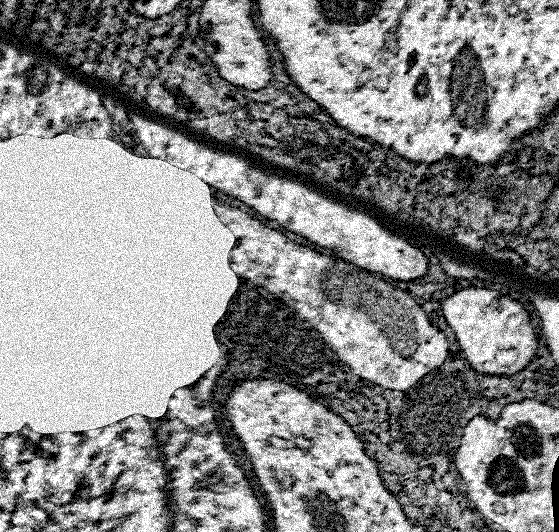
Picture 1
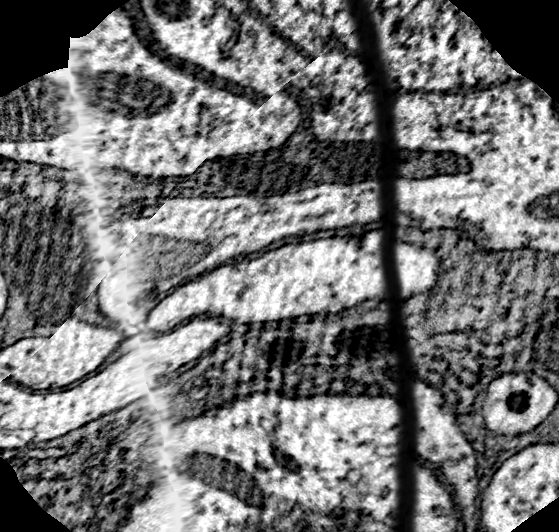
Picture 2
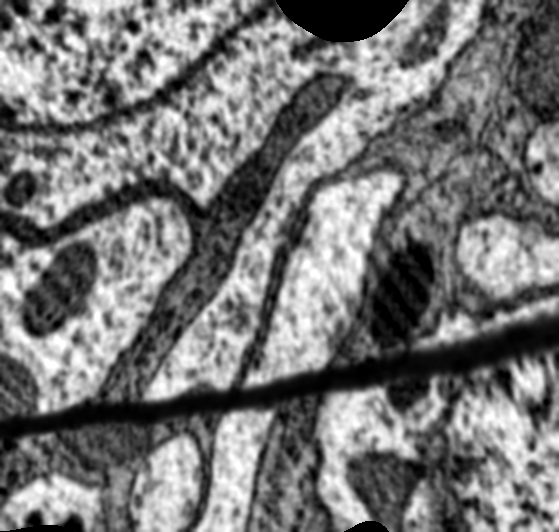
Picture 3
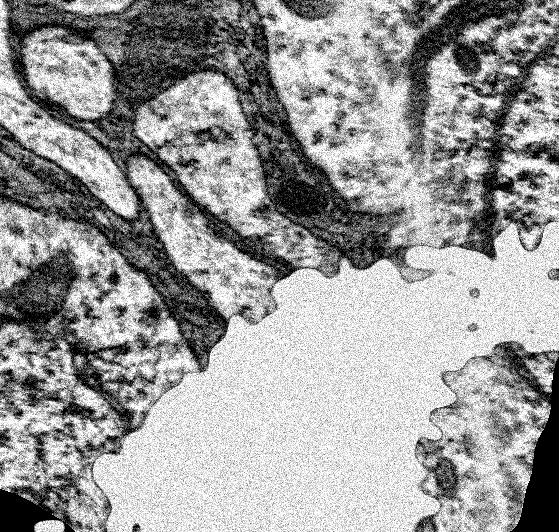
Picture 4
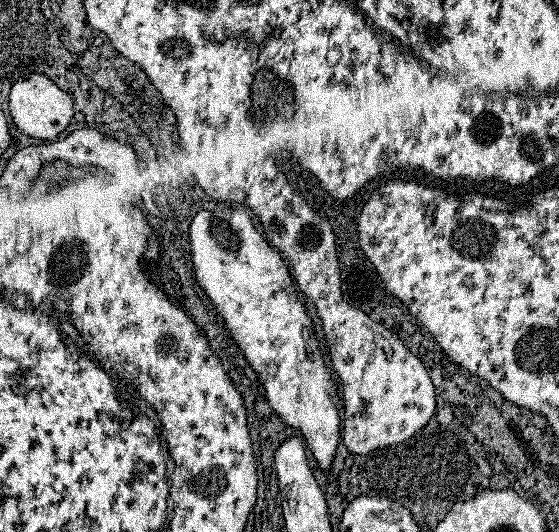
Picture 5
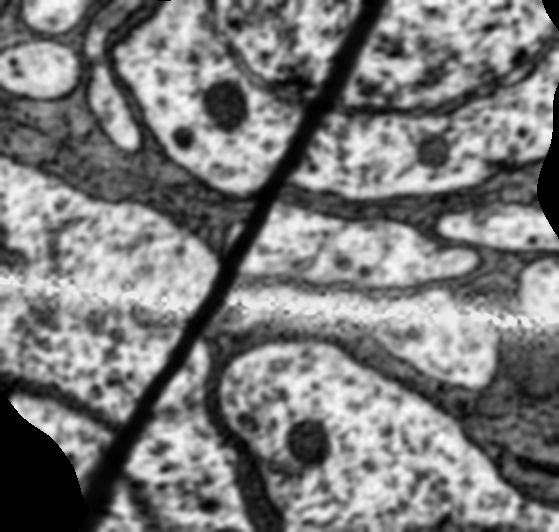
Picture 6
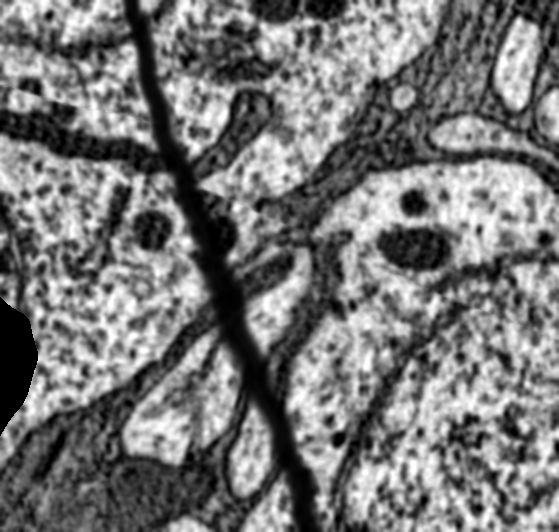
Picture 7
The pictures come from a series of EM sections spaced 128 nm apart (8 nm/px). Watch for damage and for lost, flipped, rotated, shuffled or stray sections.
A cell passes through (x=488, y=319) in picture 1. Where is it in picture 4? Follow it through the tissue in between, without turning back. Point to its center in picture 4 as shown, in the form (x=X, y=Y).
(x=62, y=69)

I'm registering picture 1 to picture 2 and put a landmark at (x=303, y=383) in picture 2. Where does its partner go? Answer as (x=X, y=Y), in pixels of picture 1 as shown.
(x=347, y=163)

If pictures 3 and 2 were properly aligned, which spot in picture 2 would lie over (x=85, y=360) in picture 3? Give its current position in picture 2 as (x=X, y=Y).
(x=111, y=149)

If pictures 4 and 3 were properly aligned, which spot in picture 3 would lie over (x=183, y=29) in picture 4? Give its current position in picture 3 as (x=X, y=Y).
(x=85, y=433)

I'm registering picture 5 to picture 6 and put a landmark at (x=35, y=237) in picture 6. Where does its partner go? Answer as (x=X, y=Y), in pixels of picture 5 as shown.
(x=190, y=27)

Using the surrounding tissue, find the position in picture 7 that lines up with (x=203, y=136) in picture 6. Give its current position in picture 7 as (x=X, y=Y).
(x=406, y=223)

